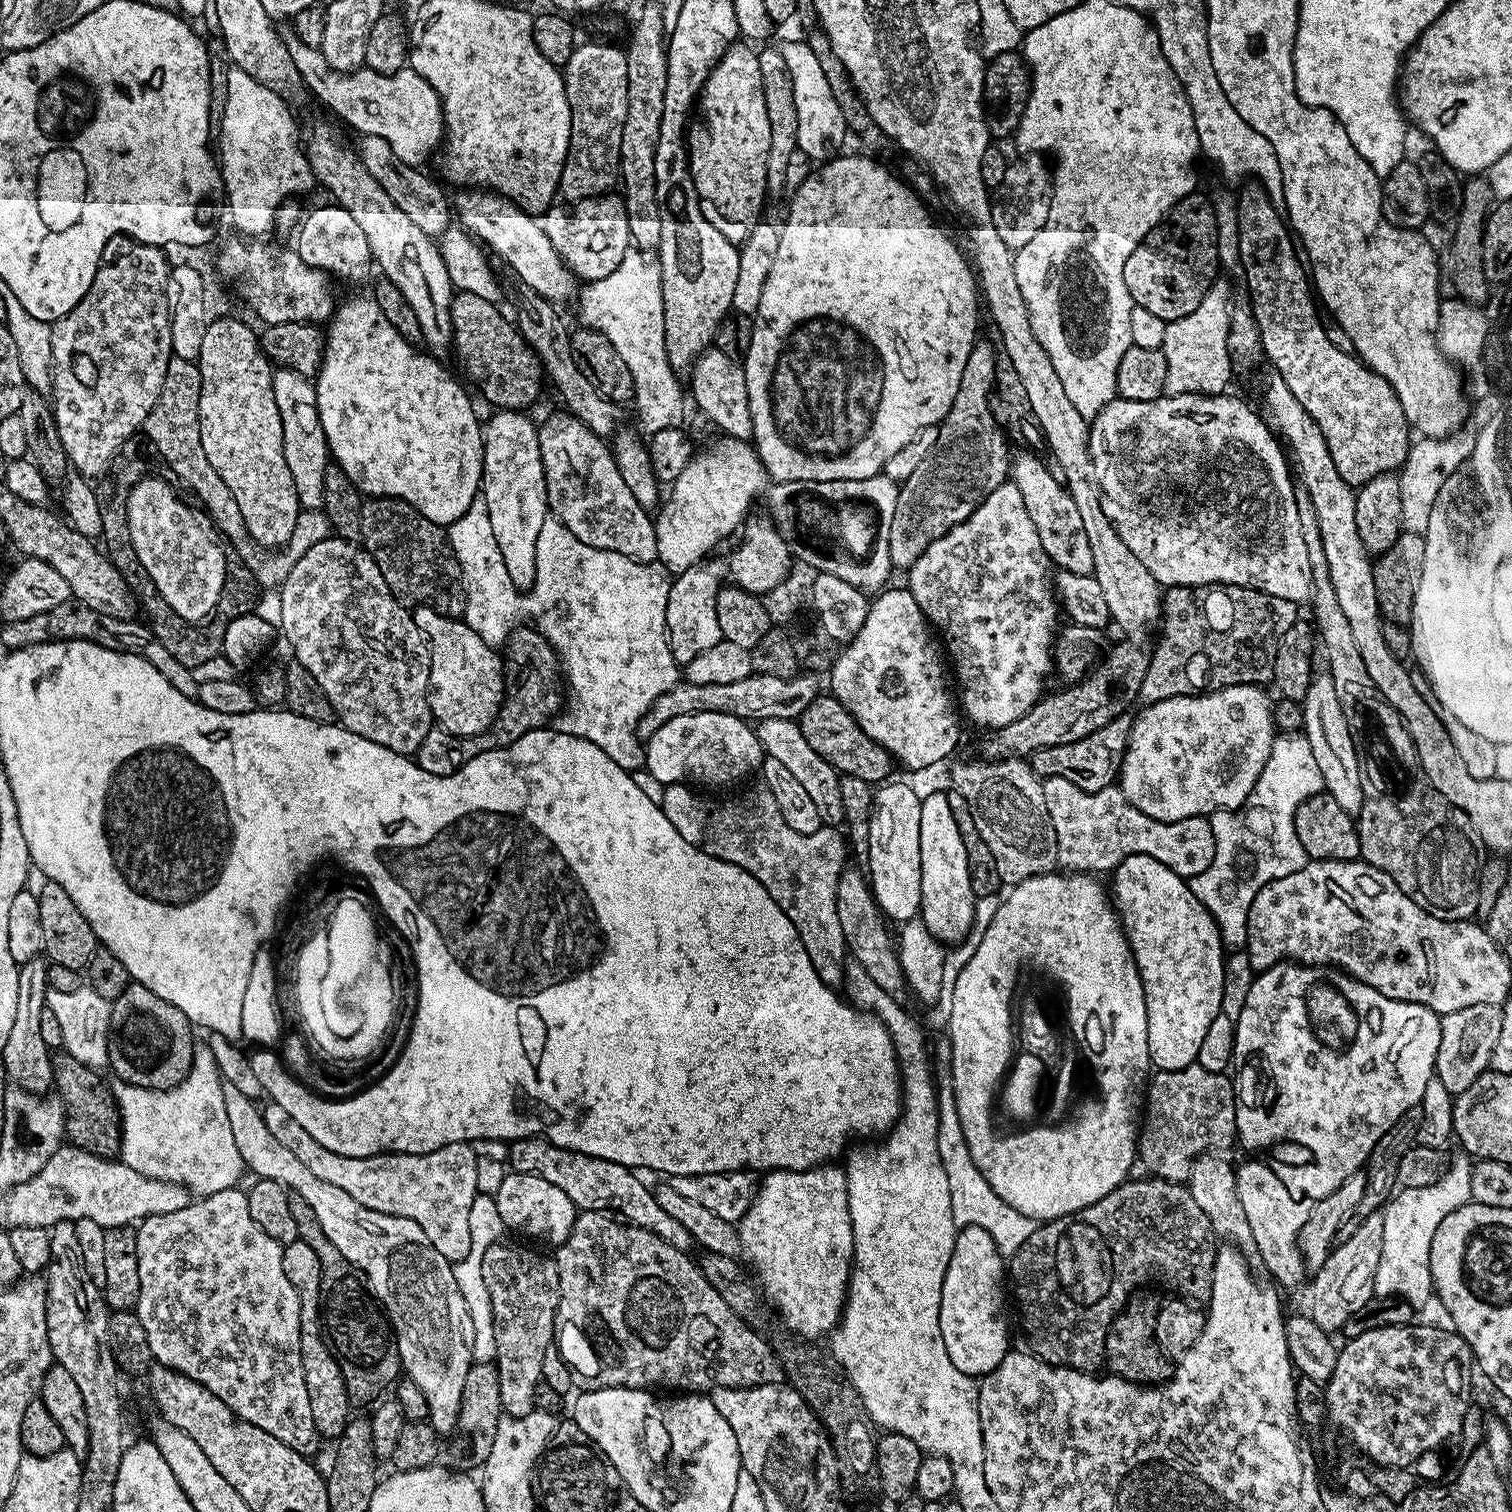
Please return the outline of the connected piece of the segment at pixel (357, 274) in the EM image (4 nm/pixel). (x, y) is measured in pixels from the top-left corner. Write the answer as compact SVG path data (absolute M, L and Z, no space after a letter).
M328 202L325 208L316 208L309 216L307 213L299 225L299 232L300 237L297 238L294 248L299 252L302 262L320 268L337 281L360 280L367 274L368 267L373 267L370 246L366 246L366 238L362 235L358 222L354 222L354 217L335 203Z

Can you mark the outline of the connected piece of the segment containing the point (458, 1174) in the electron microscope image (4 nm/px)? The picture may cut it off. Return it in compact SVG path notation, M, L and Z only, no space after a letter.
M271 1102L265 1105L262 1111L270 1134L274 1134L286 1150L292 1151L294 1158L299 1158L309 1168L310 1174L322 1178L322 1182L330 1182L330 1186L338 1186L338 1190L346 1190L350 1198L362 1202L362 1206L370 1210L418 1222L442 1258L455 1262L470 1254L470 1206L474 1206L478 1194L475 1186L477 1157L471 1143L442 1146L430 1154L384 1152L380 1156L346 1158L334 1154L334 1150L326 1150L322 1142L314 1142L282 1106Z

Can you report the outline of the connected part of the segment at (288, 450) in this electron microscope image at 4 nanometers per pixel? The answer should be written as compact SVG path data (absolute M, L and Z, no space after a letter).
M277 367L272 374L272 385L274 402L278 402L278 415L282 417L282 450L286 466L290 466L290 478L294 478L294 490L300 499L301 509L323 509L323 479L330 465L330 453L318 418L315 383L294 370Z

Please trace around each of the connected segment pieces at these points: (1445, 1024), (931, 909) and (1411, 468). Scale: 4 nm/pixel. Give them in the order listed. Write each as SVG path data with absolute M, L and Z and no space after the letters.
M1479 1004L1466 1006L1466 1010L1454 1010L1454 1014L1440 1017L1441 1038L1436 1055L1435 1079L1446 1086L1450 1093L1466 1090L1474 1078L1489 1071L1490 1054L1494 1050L1494 1042L1498 1042L1498 1033L1502 1030L1501 1005Z
M947 795L927 796L921 799L922 826L920 827L920 865L922 866L922 898L918 916L924 920L926 929L933 938L944 946L959 944L967 936L974 922L977 894L970 886L970 870L966 858L966 846L962 846L962 834L958 834L958 826L954 822L954 814L950 814L950 802Z
M1464 426L1446 437L1419 437L1409 445L1406 462L1398 472L1402 498L1400 523L1403 531L1424 534L1429 526L1431 507L1437 498L1438 490L1442 488L1446 478L1473 453L1476 433L1475 427Z

